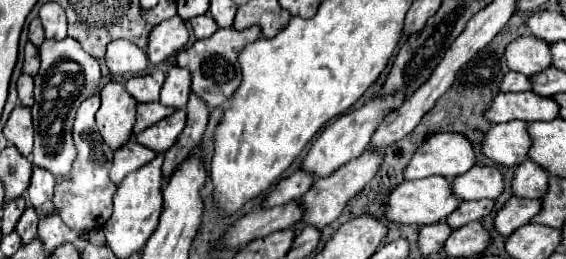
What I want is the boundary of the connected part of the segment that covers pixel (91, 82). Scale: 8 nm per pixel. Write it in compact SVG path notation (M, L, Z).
M66 37L62 41L46 39L40 45L40 59L42 67L34 77L32 119L36 127L36 139L34 139L32 163L36 167L54 173L58 179L66 179L70 177L72 163L78 155L72 139L72 123L76 119L76 107L80 107L80 103L96 91L102 77L100 65L72 37Z

